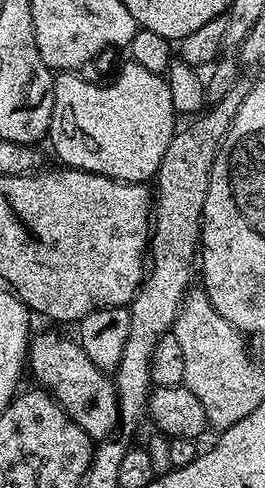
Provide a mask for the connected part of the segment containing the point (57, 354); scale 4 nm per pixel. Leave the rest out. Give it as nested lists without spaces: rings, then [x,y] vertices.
[[[54,331],[35,334],[28,348],[28,371],[34,374],[38,382],[35,384],[41,390],[49,391],[92,441],[109,440],[113,436],[110,434],[119,430],[118,388],[115,380],[88,361],[88,353],[84,353],[84,349],[73,338],[58,339]]]

